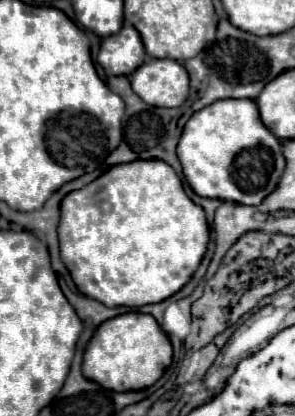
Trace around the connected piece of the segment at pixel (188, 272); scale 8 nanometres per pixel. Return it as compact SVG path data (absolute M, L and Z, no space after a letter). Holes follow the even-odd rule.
M137 159L115 165L93 183L65 195L61 201L61 223L57 231L61 261L69 269L77 289L107 307L141 307L171 297L191 279L209 243L205 211L187 197L177 173L159 159ZM105 201L111 207L109 211L101 209L101 203Z

